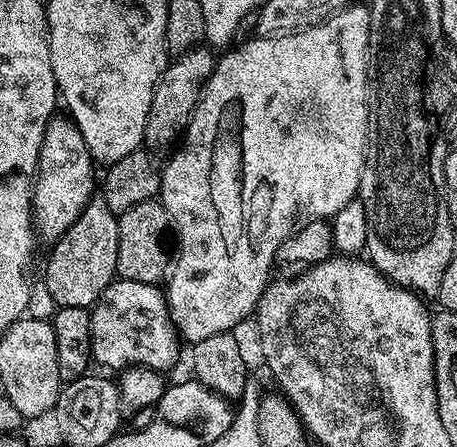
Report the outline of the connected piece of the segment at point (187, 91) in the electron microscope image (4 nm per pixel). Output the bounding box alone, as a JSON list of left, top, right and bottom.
[144,44,216,151]

